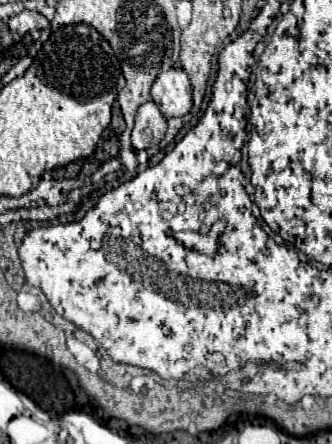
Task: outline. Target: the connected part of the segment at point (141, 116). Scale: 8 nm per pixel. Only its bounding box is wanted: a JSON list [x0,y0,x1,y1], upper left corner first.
[131,101,167,151]

